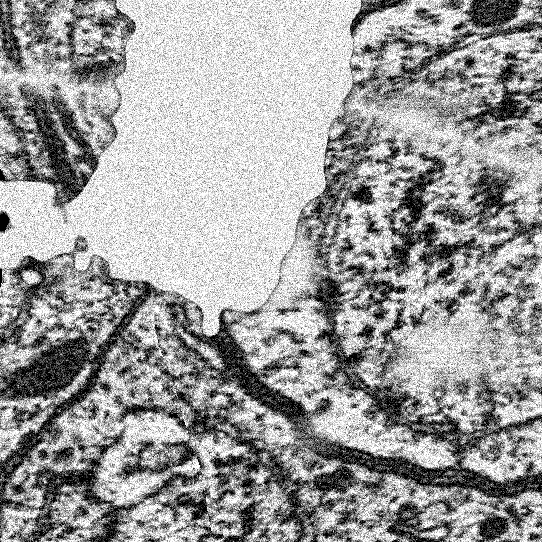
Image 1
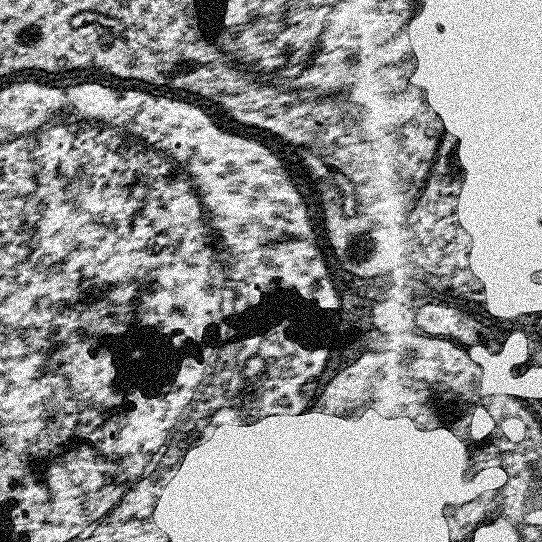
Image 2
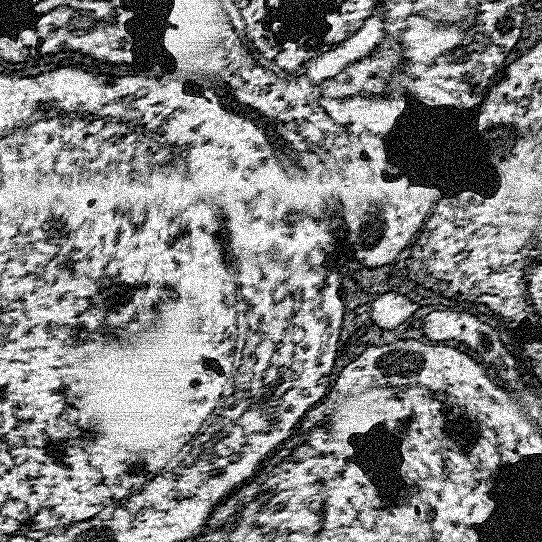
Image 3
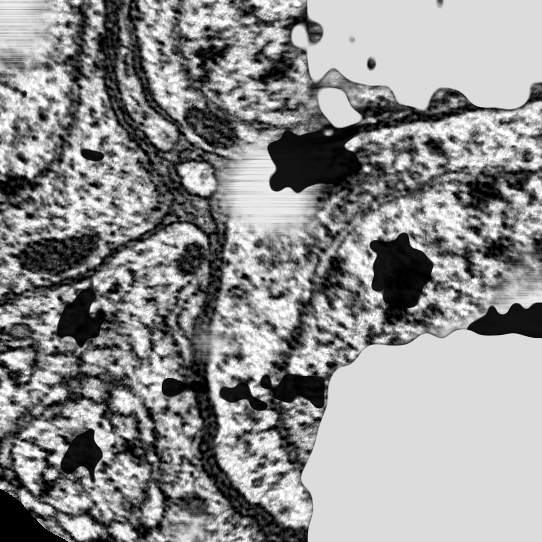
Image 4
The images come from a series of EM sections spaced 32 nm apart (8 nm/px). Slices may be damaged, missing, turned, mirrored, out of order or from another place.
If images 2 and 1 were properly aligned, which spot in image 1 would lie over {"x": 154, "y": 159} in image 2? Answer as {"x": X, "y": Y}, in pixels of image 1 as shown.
{"x": 369, "y": 379}

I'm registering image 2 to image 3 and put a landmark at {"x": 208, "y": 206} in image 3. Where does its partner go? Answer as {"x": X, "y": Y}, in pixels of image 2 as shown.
{"x": 201, "y": 227}

